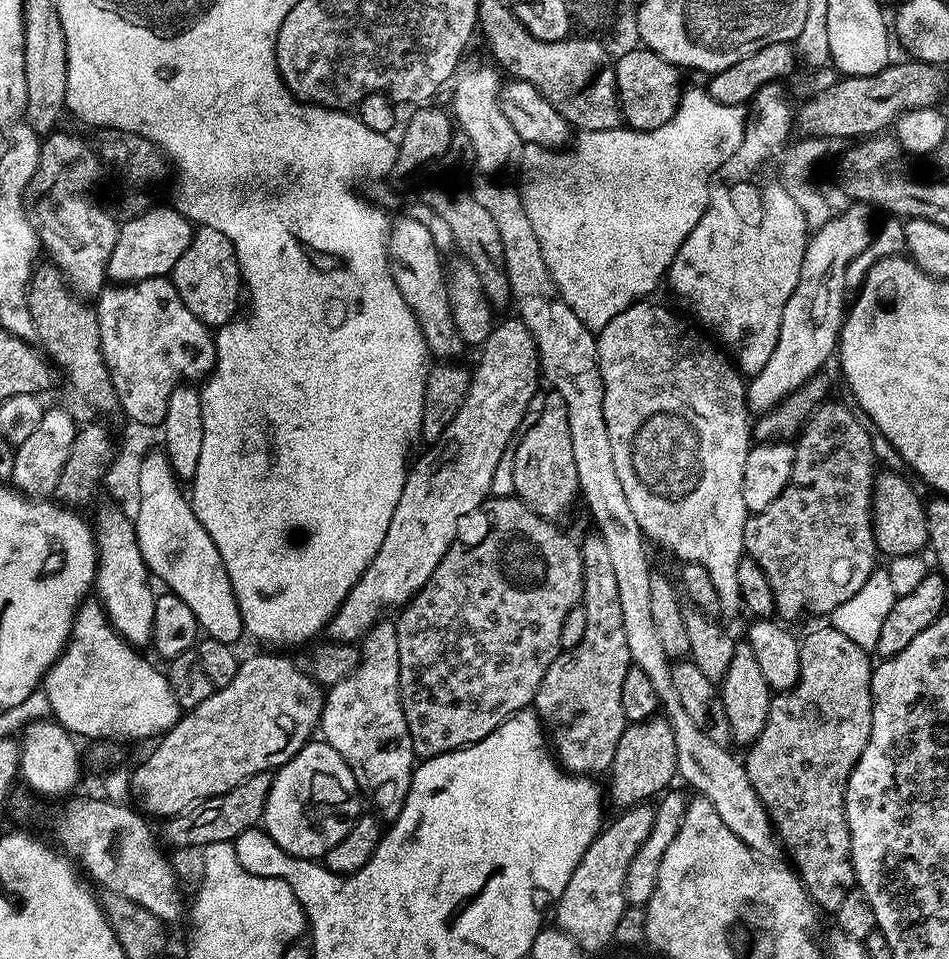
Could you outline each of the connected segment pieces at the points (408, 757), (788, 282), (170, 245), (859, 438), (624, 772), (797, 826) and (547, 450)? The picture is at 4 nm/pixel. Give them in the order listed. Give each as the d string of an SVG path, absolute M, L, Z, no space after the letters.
M378 622L362 637L355 668L324 692L324 705L318 725L325 744L334 746L350 766L356 787L372 799L375 815L381 821L398 818L410 790L418 757L412 748L406 714L400 701L400 663L395 623Z
M779 83L767 84L756 93L756 117L753 120L751 117L745 127L742 146L738 146L736 151L734 165L737 172L728 188L728 200L709 207L708 213L701 218L686 242L682 242L666 277L667 283L672 283L677 298L731 353L739 371L748 378L757 376L774 354L784 307L790 294L794 294L794 286L798 286L798 274L802 270L802 258L810 235L802 195L806 188L806 172L798 163L793 149L788 149L788 135L792 128L794 132L794 108L788 105L780 87Z
M153 206L148 211L143 212L141 216L134 216L125 219L120 224L120 233L114 242L114 250L110 254L108 263L108 280L119 282L121 284L135 284L138 280L149 280L155 276L167 277L172 271L174 262L186 254L186 246L190 246L194 224L183 211L176 208L160 208Z
M821 402L817 404L808 413L807 420L804 421L798 435L795 437L794 447L796 453L790 470L790 482L786 482L786 490L782 490L782 494L778 494L778 498L774 498L774 502L770 502L770 506L766 506L766 510L751 513L744 527L745 553L750 558L754 558L754 562L758 562L758 566L762 566L762 571L765 572L766 578L770 582L770 590L774 590L775 615L784 622L800 620L807 612L813 612L816 616L827 617L835 608L842 606L842 602L854 598L854 594L858 594L858 590L862 590L866 578L870 578L870 574L875 572L878 567L878 553L874 542L874 530L872 529L872 487L876 481L878 471L876 448L872 445L871 434L873 435L873 433L869 431L865 421L851 407L848 409L844 404L828 403Z
M667 719L638 720L629 723L622 738L618 738L618 750L614 750L614 762L607 777L606 796L611 803L613 800L617 804L617 809L633 808L635 804L659 797L671 785L668 783L672 779L675 781L677 776L674 730Z
M837 628L814 629L800 640L798 682L788 692L773 695L766 726L762 726L762 734L758 734L756 741L747 745L748 757L742 760L750 786L754 786L762 806L768 811L782 848L784 844L785 850L792 855L791 863L798 869L800 881L808 889L813 905L820 910L825 908L828 914L835 914L846 894L856 887L844 795L848 776L858 758L862 758L866 742L870 742L873 667L873 657L865 648L850 642L850 638Z
M554 390L549 391L549 396L540 408L540 417L530 424L523 429L510 456L513 488L511 491L531 512L536 512L547 520L561 522L560 520L571 514L572 507L578 504L580 496L578 470L574 467L574 445L570 443L566 402L562 402L562 398Z

